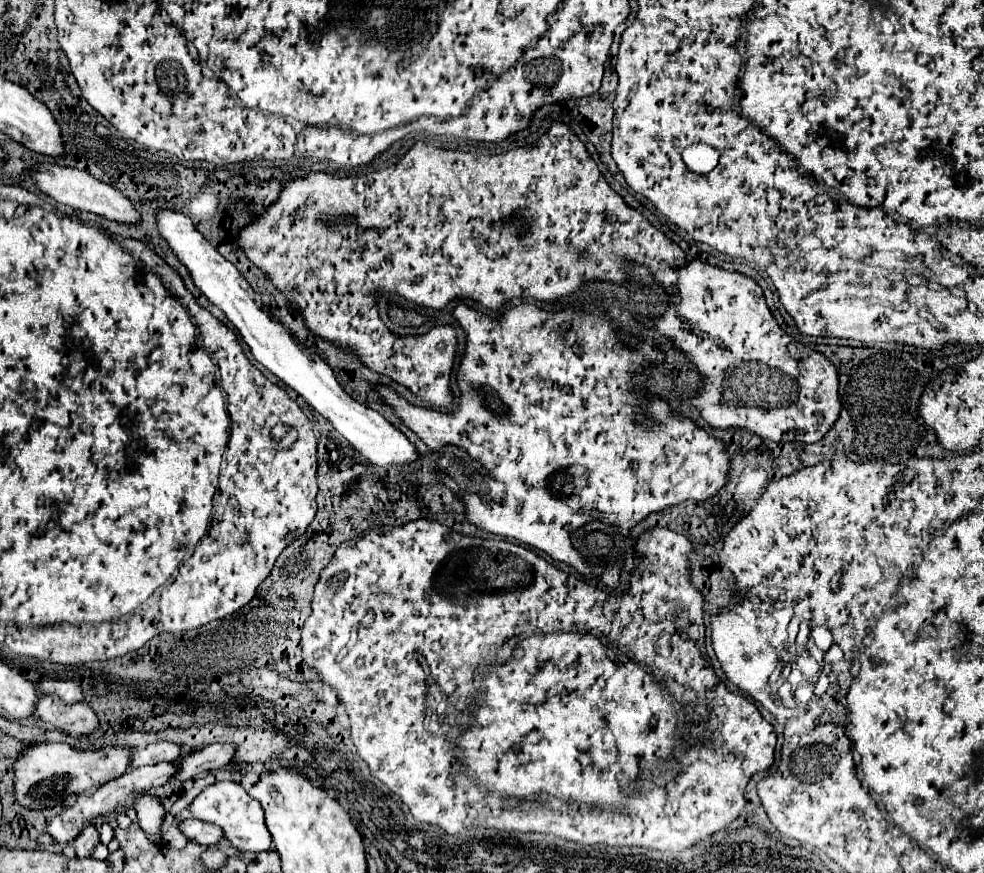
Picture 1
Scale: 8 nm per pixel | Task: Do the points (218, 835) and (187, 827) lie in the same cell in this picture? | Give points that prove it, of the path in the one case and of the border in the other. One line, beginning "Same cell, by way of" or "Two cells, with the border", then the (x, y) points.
Same cell, by way of (203, 836)

